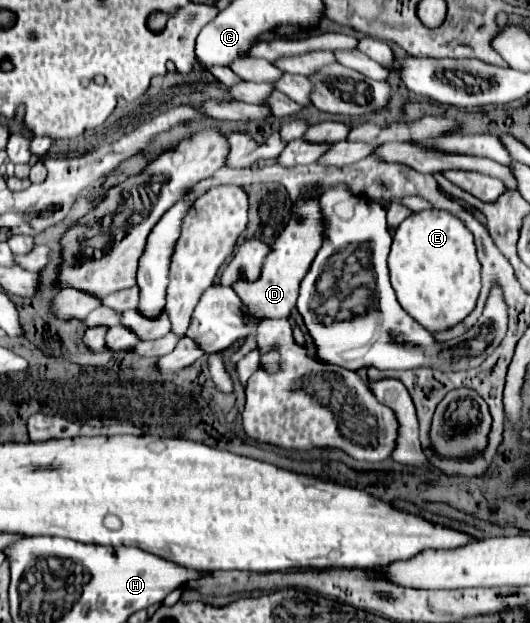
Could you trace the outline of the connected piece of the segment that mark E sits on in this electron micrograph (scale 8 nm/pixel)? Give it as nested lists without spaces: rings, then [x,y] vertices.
[[[430,208],[410,214],[396,228],[388,266],[398,302],[430,332],[458,324],[476,306],[480,294],[480,262],[476,258],[474,238],[450,212]]]

